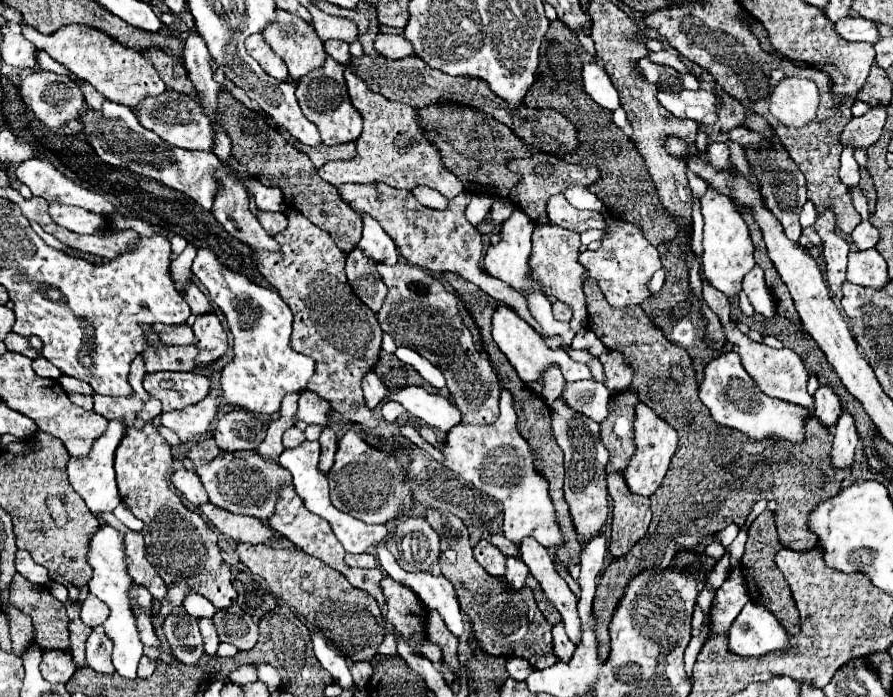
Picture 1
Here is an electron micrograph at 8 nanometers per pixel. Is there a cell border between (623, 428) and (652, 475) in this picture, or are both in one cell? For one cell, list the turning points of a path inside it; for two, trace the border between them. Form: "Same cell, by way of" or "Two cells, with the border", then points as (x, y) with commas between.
Two cells, with the border (622, 472), (627, 467), (627, 464), (630, 462), (631, 456), (635, 453), (633, 422), (635, 421), (635, 406), (637, 406), (637, 404), (640, 403)

